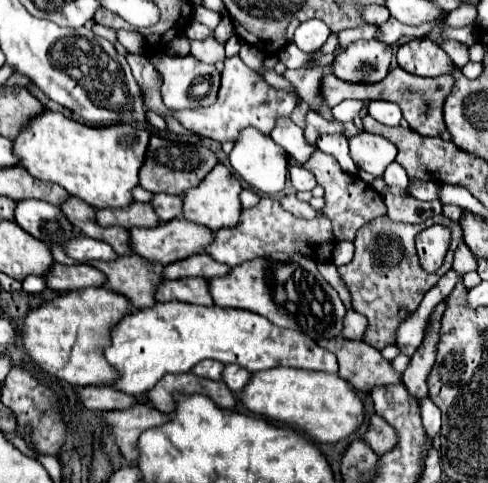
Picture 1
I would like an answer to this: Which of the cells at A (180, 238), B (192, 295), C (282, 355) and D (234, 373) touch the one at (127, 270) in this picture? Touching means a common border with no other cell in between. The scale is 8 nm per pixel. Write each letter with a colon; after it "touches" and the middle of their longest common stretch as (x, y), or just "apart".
A: touches (146, 259)
B: touches (155, 290)
C: touches (144, 307)
D: apart

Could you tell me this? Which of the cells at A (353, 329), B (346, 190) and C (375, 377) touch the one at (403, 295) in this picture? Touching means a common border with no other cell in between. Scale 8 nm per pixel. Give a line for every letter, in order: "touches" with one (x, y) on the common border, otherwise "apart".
A: touches (363, 317)
B: touches (366, 223)
C: touches (370, 345)

